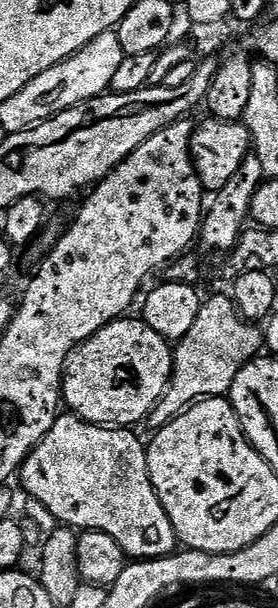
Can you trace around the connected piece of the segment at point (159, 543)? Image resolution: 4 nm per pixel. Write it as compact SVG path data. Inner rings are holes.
M73 414L59 415L58 420L52 426L52 430L48 430L48 434L30 451L30 457L25 460L20 469L20 477L22 476L22 484L26 487L26 492L31 497L31 501L37 502L45 506L52 513L59 525L75 530L89 530L92 532L103 532L112 538L116 538L116 542L121 546L122 551L127 557L134 560L154 559L156 557L168 556L173 553L178 546L178 539L175 534L175 528L172 526L171 519L168 518L167 512L163 508L163 504L159 500L158 492L151 482L150 471L147 464L147 445L138 441L137 431L131 430L126 426L103 426L101 424L90 424L86 420L81 420L79 416Z

